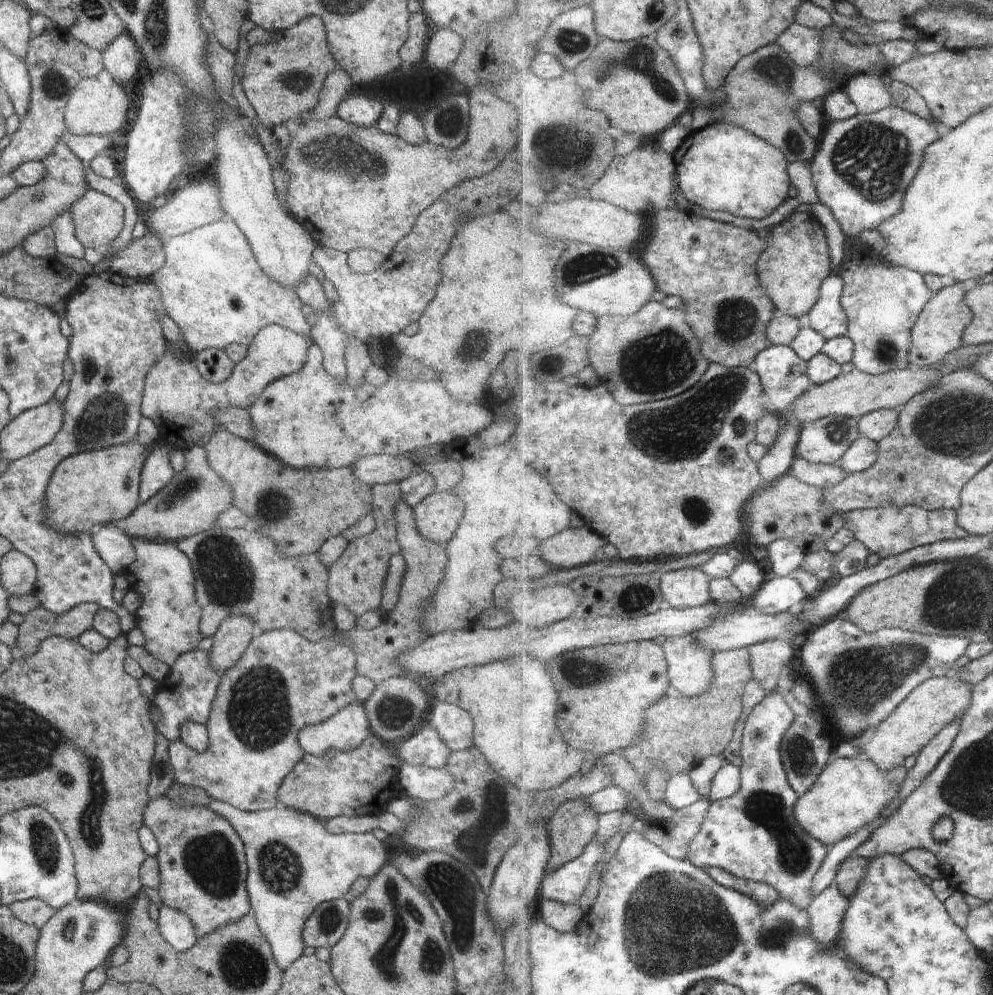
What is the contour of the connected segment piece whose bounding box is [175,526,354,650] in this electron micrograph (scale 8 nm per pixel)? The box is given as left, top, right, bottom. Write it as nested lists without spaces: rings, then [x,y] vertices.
[[[214,526],[208,531],[179,540],[175,545],[190,559],[193,568],[195,597],[201,608],[199,629],[203,638],[214,636],[225,618],[245,614],[255,622],[257,632],[290,629],[313,643],[332,639],[338,632],[341,642],[354,650],[349,632],[336,629],[333,600],[327,596],[329,570],[318,553],[287,557],[281,553],[276,542],[252,526],[244,529]]]

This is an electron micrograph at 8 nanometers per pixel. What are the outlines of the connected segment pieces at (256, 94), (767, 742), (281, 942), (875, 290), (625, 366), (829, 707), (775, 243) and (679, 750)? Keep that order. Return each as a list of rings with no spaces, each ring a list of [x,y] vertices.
[[[308,16],[300,20],[296,26],[288,30],[277,30],[272,34],[272,42],[255,44],[249,48],[241,79],[242,90],[246,98],[256,111],[258,120],[267,127],[284,125],[288,120],[296,120],[303,114],[314,110],[318,104],[319,93],[325,78],[337,67],[337,62],[331,54],[330,44],[326,40],[326,28],[321,18]]]
[[[782,693],[769,694],[752,714],[743,737],[742,790],[733,798],[713,802],[703,830],[691,840],[691,846],[688,846],[687,859],[702,869],[720,868],[744,880],[766,882],[774,886],[782,898],[788,898],[796,906],[806,910],[810,909],[814,903],[812,884],[816,874],[819,874],[820,868],[824,865],[830,849],[812,838],[800,826],[798,816],[794,812],[801,797],[788,778],[783,760],[783,745],[797,715],[784,697]]]
[[[211,799],[207,807],[227,818],[244,843],[249,901],[260,932],[267,938],[276,964],[283,971],[302,956],[302,950],[305,948],[302,931],[316,907],[324,901],[348,898],[348,890],[357,878],[364,876],[370,880],[388,862],[381,840],[376,838],[375,833],[350,832],[333,835],[316,817],[282,804],[267,811],[251,813],[240,810],[226,801]]]
[[[848,261],[844,263],[841,274],[845,280],[842,302],[850,317],[849,335],[855,342],[853,363],[858,369],[873,375],[912,366],[914,328],[926,304],[934,297],[925,274],[887,263],[878,266],[876,274],[870,274],[868,268],[852,268],[852,262]]]
[[[650,302],[634,316],[604,316],[600,318],[600,332],[592,335],[590,356],[594,368],[600,372],[602,382],[616,394],[618,402],[624,404],[644,404],[654,400],[664,400],[681,395],[696,386],[711,368],[708,357],[703,352],[703,344],[698,340],[694,328],[686,322],[684,310],[672,310],[662,302]]]
[[[841,615],[813,628],[807,633],[807,643],[802,647],[802,658],[806,676],[812,680],[816,694],[820,696],[826,716],[836,724],[844,738],[852,740],[866,732],[877,732],[878,726],[888,720],[896,708],[908,699],[908,696],[932,678],[952,676],[957,663],[967,654],[974,640],[970,638],[942,638],[928,636],[904,629],[884,628],[868,633],[856,626],[845,615]]]
[[[811,211],[794,213],[775,225],[768,236],[769,245],[759,260],[759,275],[781,314],[804,316],[817,305],[824,281],[833,272],[827,232]]]
[[[747,647],[720,651],[713,654],[711,659],[716,670],[712,688],[698,698],[664,698],[664,702],[652,706],[648,712],[648,718],[652,718],[652,734],[642,746],[628,748],[626,759],[643,779],[644,785],[648,784],[648,772],[652,772],[652,768],[658,764],[666,766],[670,778],[678,774],[691,774],[708,758],[725,756],[731,746],[745,712],[743,699],[746,686],[755,679],[752,658]]]

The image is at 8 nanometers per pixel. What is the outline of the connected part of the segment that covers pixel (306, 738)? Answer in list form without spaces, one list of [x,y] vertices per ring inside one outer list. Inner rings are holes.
[[[357,700],[324,722],[302,727],[298,740],[305,753],[319,757],[328,749],[353,749],[366,740],[370,730],[363,703]]]

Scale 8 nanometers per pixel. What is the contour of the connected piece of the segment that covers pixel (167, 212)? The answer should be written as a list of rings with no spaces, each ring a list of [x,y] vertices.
[[[188,178],[188,183],[178,192],[170,192],[170,200],[160,208],[151,208],[147,212],[145,225],[147,230],[158,236],[163,241],[184,233],[190,232],[202,225],[218,222],[221,219],[226,219],[226,214],[220,206],[219,194],[220,188],[214,181],[210,180],[194,180]]]

